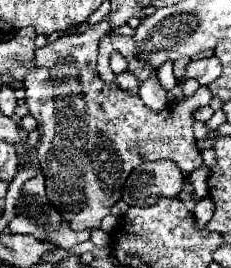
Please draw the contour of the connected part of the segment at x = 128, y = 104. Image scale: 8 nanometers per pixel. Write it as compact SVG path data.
M108 18L78 36L62 36L56 42L50 42L44 48L36 48L32 68L24 76L26 106L30 114L38 120L38 162L46 178L48 200L58 208L58 212L70 222L72 230L92 230L100 228L104 216L110 214L110 206L122 198L122 188L128 174L142 162L152 160L174 160L178 168L188 176L198 170L202 162L202 152L196 146L194 138L194 112L202 106L208 106L212 94L208 86L200 86L192 96L184 96L174 104L166 104L162 110L148 108L138 94L130 94L118 84L106 84L96 70L98 38L110 32Z

